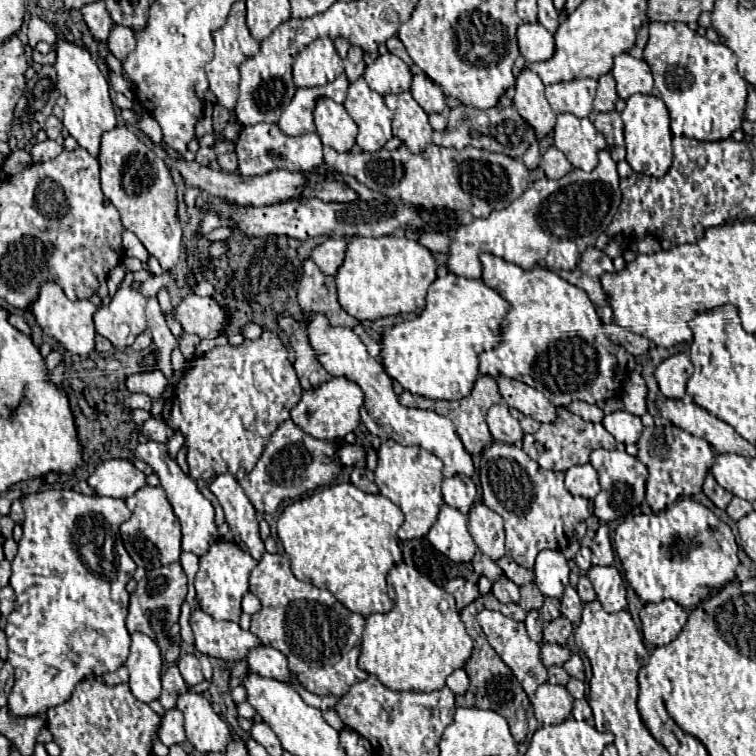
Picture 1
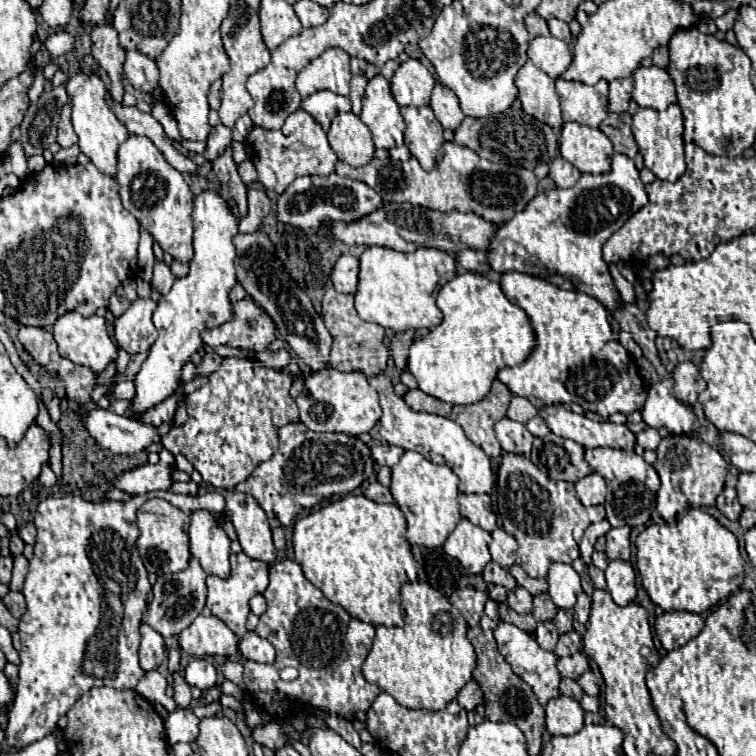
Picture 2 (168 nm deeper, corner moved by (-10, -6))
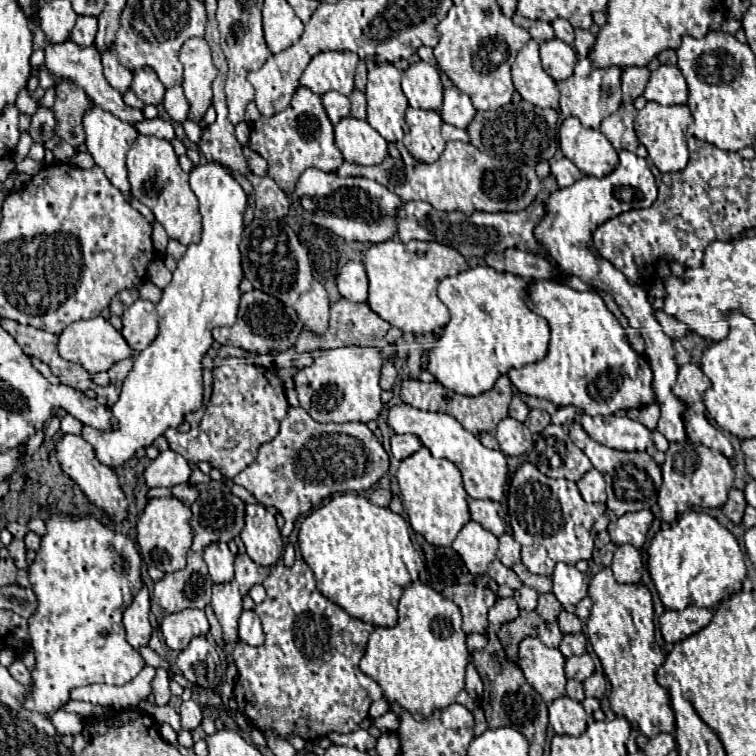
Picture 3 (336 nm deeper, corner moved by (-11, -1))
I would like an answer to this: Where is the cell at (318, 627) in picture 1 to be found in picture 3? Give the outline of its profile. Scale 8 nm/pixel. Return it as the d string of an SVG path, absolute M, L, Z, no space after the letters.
M296 558L294 566L278 562L264 588L266 600L254 612L262 620L266 642L258 648L238 642L232 654L238 668L234 698L240 710L258 730L274 730L282 738L296 734L316 740L328 732L358 730L360 722L368 718L370 704L384 698L382 688L358 668L374 626L352 618L324 598L302 558Z

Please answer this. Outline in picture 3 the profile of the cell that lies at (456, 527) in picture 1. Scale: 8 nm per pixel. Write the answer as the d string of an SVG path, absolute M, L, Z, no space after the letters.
M468 522L452 542L452 548L460 554L470 574L484 574L488 564L496 558L498 538L484 530L478 522Z

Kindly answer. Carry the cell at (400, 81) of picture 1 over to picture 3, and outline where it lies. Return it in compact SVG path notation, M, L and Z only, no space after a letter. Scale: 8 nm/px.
M422 60L410 64L402 74L402 92L412 108L438 110L442 102L442 82L438 70Z

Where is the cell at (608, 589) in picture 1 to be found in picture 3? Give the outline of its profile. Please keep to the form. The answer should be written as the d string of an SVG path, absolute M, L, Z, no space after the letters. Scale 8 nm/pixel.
M630 544L618 546L612 560L614 580L618 584L638 584L642 576L642 554Z

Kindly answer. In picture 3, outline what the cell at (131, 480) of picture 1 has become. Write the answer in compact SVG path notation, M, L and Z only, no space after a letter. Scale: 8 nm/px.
M172 450L160 452L160 456L152 460L150 466L144 470L144 480L148 486L172 488L176 484L188 482L188 476L190 476L188 462Z

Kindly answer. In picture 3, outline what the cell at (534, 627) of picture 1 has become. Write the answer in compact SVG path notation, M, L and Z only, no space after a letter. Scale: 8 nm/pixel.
M542 623L538 626L538 638L549 648L558 648L563 638L558 623Z

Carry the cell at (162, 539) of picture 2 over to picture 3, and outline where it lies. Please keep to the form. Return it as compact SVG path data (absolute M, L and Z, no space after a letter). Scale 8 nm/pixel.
M152 498L148 500L144 512L140 514L136 526L136 542L140 546L142 560L146 566L156 566L162 572L176 572L186 566L186 554L192 546L192 528L190 528L192 512L176 498Z

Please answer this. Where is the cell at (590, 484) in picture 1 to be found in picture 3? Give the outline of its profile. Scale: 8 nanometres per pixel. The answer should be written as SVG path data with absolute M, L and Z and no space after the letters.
M590 470L578 480L578 490L586 502L606 502L606 492L604 492L604 478L598 470Z

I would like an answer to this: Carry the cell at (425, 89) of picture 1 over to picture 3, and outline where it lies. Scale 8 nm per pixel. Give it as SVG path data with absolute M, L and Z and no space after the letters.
M456 86L444 88L444 102L440 106L440 116L446 124L452 124L456 128L466 128L470 124L470 120L474 118L474 114L476 114L476 110L474 110L468 94L458 90Z

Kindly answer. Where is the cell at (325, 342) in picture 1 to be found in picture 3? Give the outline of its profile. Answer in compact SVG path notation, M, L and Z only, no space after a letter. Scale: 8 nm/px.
M400 404L390 406L388 410L388 426L396 434L412 434L416 436L422 446L430 450L434 458L446 458L458 466L464 478L464 490L472 498L490 498L490 500L502 500L504 496L504 484L508 476L506 456L498 450L484 448L482 442L468 430L462 428L462 424L444 412L422 412L414 406Z

